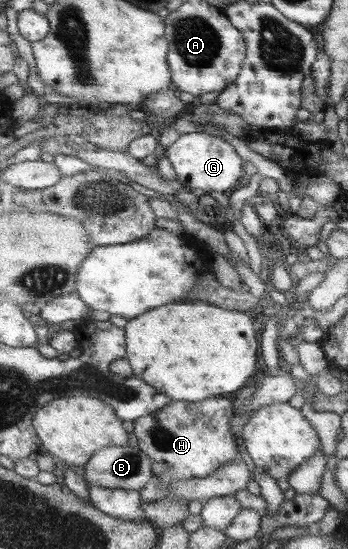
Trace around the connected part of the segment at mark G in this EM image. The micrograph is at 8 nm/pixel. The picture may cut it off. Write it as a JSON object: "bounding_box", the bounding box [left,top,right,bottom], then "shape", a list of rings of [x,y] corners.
{"bounding_box":[165,130,246,194],"shape":[[[205,130],[182,135],[177,142],[166,151],[165,156],[171,161],[177,178],[184,185],[195,189],[203,189],[207,194],[222,191],[230,194],[241,186],[242,177],[246,176],[245,162],[238,154],[238,149],[224,137],[218,137]]]}

